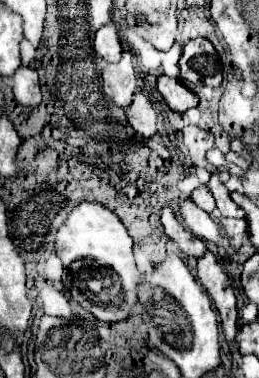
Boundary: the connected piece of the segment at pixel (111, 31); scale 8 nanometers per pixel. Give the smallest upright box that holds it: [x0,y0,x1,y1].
[93,23,121,63]

